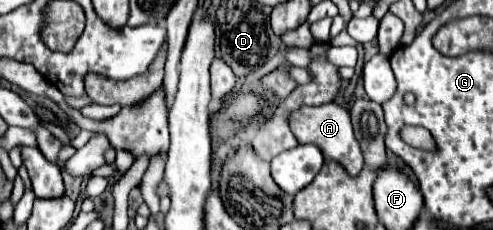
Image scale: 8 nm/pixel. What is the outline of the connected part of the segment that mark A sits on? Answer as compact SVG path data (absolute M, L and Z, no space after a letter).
M327 102L321 106L301 106L289 114L289 128L295 134L299 144L315 144L327 160L339 162L347 170L349 176L357 176L363 170L365 166L363 154L361 154L357 138L353 136L351 118L349 118L347 108L335 102Z

